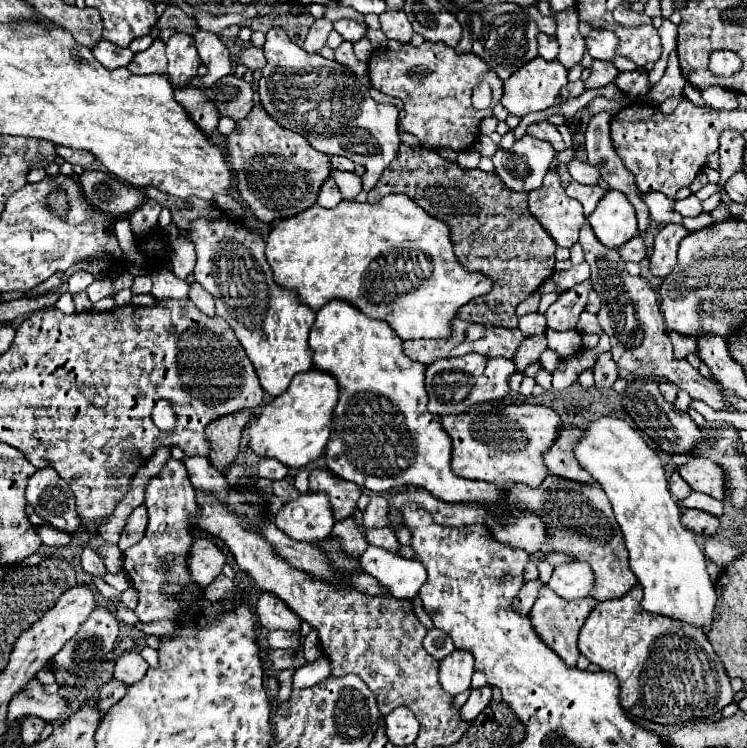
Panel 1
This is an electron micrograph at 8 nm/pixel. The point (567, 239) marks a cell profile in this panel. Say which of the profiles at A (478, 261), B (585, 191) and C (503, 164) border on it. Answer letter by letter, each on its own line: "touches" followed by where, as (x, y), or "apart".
A: touches (539, 222)
B: touches (578, 202)
C: touches (543, 179)

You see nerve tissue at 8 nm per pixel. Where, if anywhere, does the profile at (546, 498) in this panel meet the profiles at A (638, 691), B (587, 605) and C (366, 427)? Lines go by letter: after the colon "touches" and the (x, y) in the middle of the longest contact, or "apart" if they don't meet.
A: touches (619, 596)
B: touches (595, 598)
C: touches (528, 512)

